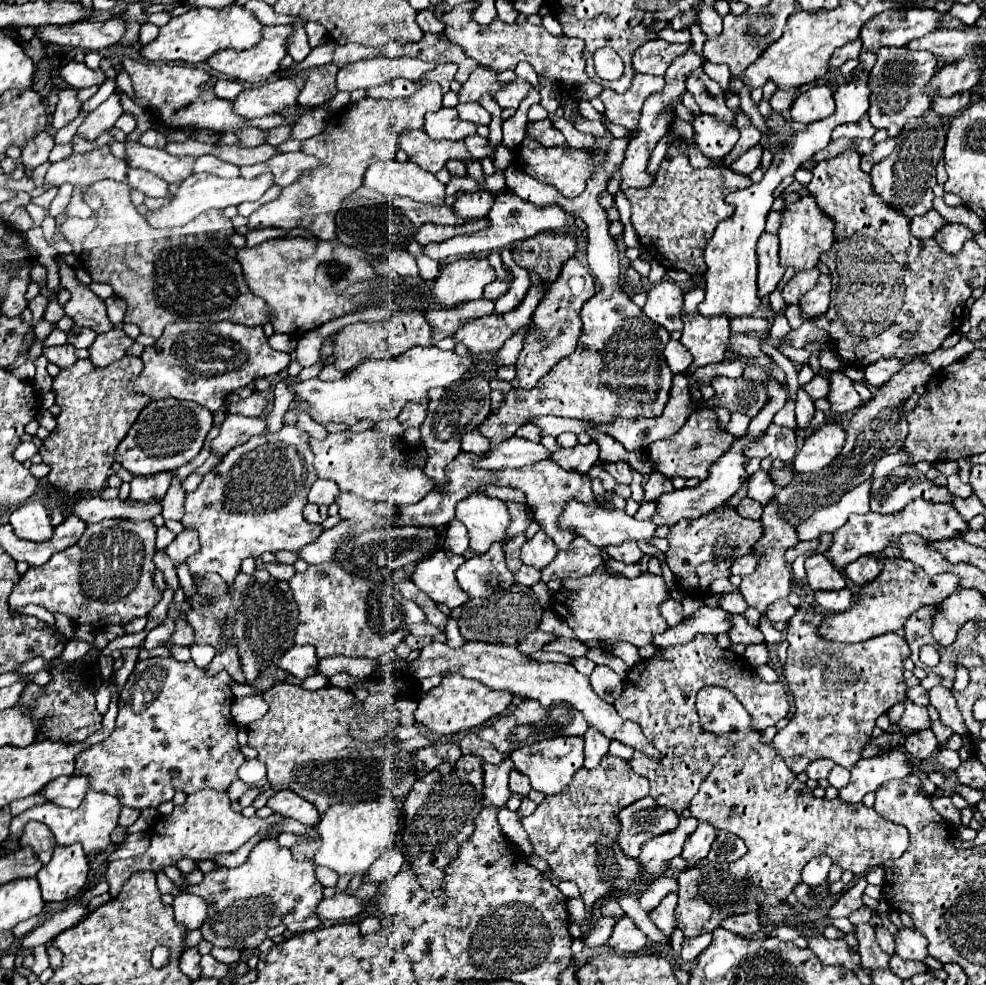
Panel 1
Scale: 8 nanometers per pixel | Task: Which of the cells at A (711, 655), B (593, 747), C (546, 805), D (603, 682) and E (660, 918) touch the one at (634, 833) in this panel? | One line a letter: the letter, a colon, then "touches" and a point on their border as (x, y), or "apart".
A: touches (662, 805)
B: apart
C: touches (618, 828)
D: apart
E: apart

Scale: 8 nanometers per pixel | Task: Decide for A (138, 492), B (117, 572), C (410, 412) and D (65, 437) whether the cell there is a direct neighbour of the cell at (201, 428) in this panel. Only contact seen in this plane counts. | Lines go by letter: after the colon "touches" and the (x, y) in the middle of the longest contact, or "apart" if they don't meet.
A: touches (153, 473)
B: apart
C: apart
D: touches (128, 429)

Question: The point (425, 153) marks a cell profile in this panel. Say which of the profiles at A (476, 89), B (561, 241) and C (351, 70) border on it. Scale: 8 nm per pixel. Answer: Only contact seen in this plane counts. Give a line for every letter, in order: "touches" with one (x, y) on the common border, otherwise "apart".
A: apart
B: apart
C: apart

